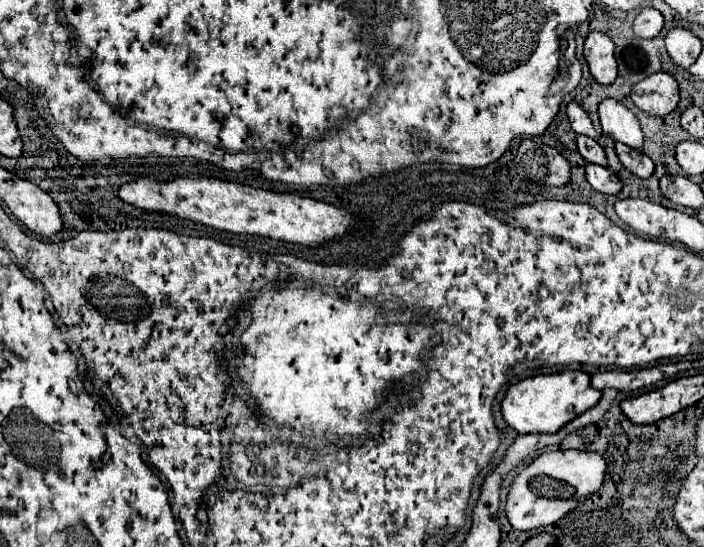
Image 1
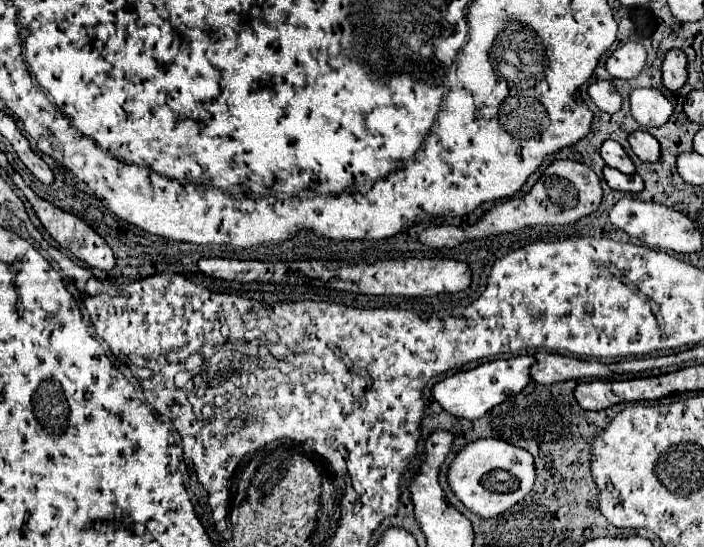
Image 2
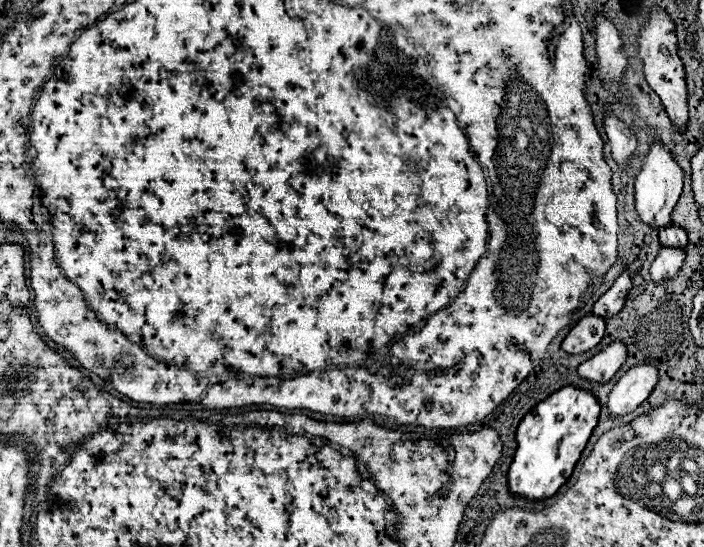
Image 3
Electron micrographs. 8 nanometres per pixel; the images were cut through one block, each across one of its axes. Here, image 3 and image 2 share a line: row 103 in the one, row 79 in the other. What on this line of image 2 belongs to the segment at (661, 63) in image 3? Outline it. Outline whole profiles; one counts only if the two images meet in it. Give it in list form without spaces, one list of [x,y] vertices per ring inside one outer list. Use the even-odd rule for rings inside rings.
[[[670,50],[662,62],[662,84],[668,90],[680,90],[688,78],[686,74],[686,58],[682,54],[682,50]]]

